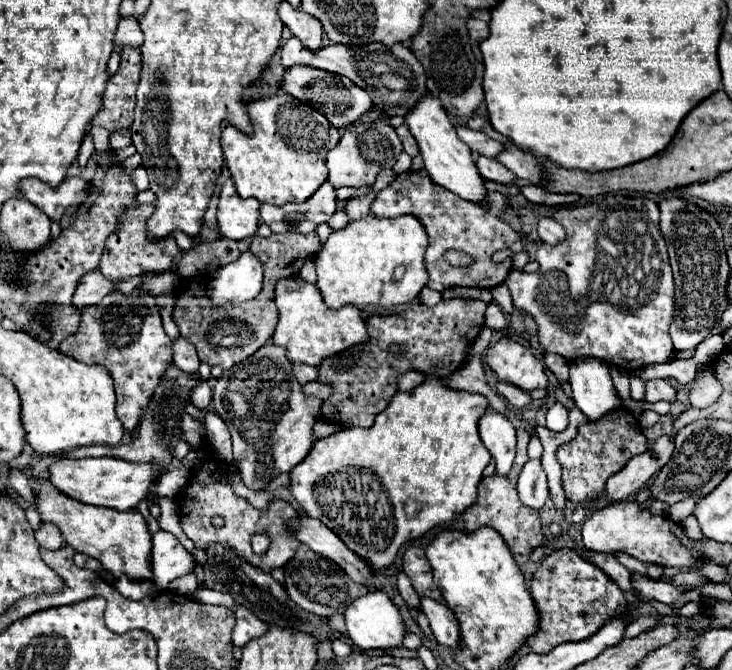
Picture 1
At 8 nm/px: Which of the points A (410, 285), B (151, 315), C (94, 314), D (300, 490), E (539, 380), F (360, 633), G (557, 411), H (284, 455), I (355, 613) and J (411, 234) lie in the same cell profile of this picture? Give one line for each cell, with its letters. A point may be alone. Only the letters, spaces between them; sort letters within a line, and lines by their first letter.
A J
B C
D
E
F I
G
H

